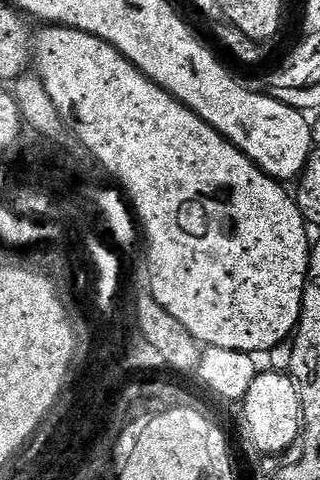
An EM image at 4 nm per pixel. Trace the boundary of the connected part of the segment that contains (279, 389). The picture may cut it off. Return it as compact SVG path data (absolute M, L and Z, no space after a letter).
M258 371L251 384L251 390L247 390L243 401L243 421L245 420L246 426L249 427L247 438L266 457L277 456L280 452L287 451L303 436L301 389L293 383L292 375L282 372Z

